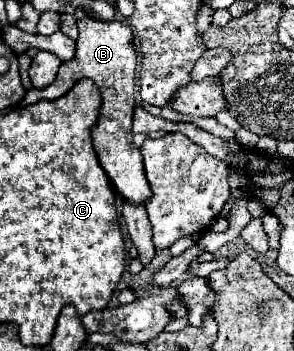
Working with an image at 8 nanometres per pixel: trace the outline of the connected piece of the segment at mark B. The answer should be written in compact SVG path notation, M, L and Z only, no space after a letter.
M87 17L77 25L79 25L79 39L77 39L75 59L59 67L59 73L49 87L27 93L21 105L31 105L41 99L51 101L63 97L77 81L91 79L101 91L101 109L99 119L91 132L92 143L97 151L99 163L109 177L109 183L115 187L115 191L149 191L149 183L143 171L143 157L139 149L133 145L133 131L131 131L131 119L135 109L135 67L137 67L137 53L133 45L131 27L119 21L99 21L93 17Z

